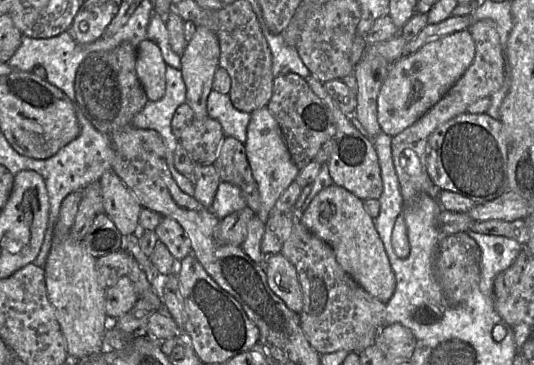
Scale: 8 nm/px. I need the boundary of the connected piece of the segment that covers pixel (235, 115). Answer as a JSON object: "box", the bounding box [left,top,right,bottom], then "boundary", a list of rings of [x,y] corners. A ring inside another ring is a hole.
{"box":[207,90,251,144],"boundary":[[[212,90],[207,99],[209,117],[217,120],[225,136],[233,137],[244,144],[247,140],[247,128],[251,113],[237,110],[229,95]]]}

